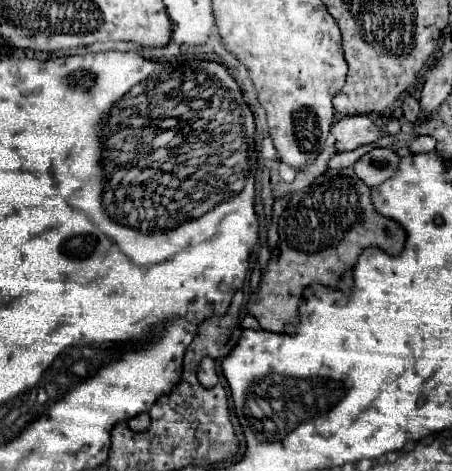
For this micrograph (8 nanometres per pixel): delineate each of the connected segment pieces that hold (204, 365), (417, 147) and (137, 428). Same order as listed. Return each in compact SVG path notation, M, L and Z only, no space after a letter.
M204 358L204 360L200 362L200 366L198 366L198 380L200 380L200 384L206 386L206 388L214 388L214 386L220 382L218 372L216 372L216 360Z
M419 136L410 145L412 153L427 153L435 149L436 141L430 136Z
M142 412L142 414L138 414L138 416L134 416L130 422L128 422L128 426L130 426L130 430L134 430L134 432L144 432L148 426L150 426L150 416L146 414L146 412Z

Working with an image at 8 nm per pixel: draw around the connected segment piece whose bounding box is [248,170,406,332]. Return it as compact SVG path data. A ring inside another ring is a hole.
M352 170L326 172L318 176L308 188L292 194L286 210L278 218L278 234L280 234L278 252L276 256L272 256L268 270L262 276L258 300L248 304L248 312L258 318L264 330L270 330L270 332L282 332L286 324L298 320L302 292L312 282L320 282L324 286L336 288L340 284L342 274L354 268L354 262L366 248L376 246L388 254L400 254L406 246L406 230L396 220L374 212L374 206L370 200L370 188Z

